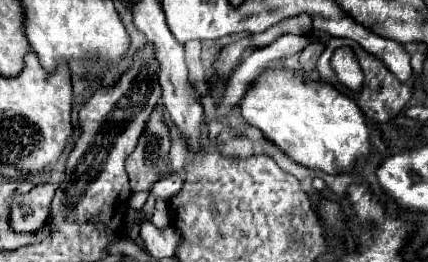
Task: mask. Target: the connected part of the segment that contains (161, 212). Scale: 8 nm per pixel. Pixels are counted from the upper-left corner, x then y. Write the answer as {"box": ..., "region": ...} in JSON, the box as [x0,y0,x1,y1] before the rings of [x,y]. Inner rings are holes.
{"box":[150,202,171,226],"region":[[[158,202],[150,219],[153,225],[167,226],[171,222],[171,212],[165,202]]]}

